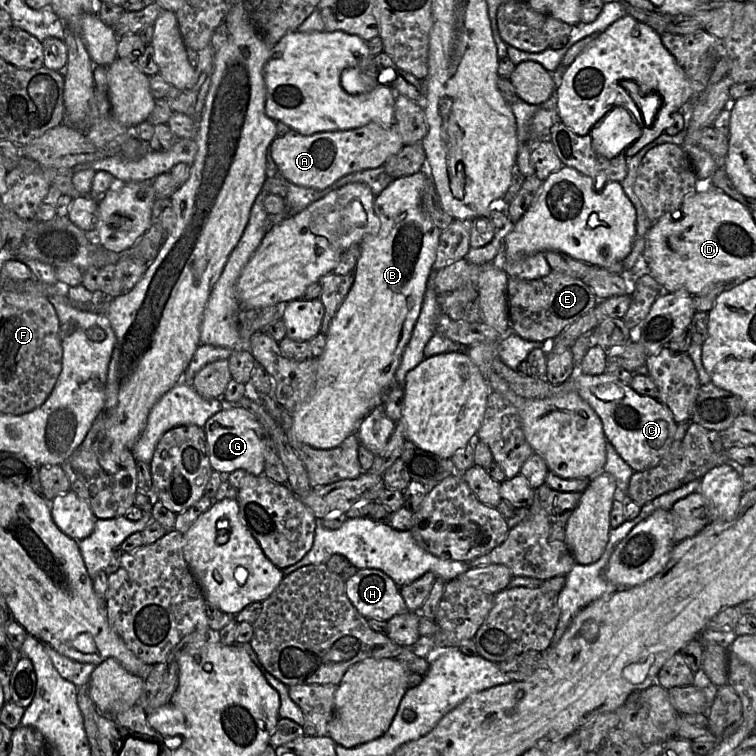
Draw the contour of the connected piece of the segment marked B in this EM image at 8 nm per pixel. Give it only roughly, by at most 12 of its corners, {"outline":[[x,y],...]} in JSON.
{"outline":[[428,177],[374,199],[378,232],[316,359],[296,437],[332,449],[395,384],[441,230]]}

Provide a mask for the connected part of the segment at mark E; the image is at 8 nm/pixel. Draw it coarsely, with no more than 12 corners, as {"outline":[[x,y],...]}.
{"outline":[[553,270],[509,277],[511,332],[555,338],[598,304],[586,282]]}

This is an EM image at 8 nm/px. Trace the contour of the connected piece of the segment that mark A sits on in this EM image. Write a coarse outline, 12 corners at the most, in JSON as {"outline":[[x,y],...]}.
{"outline":[[396,122],[312,135],[291,129],[270,153],[287,181],[321,190],[384,165]]}

